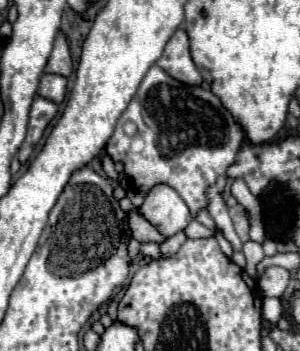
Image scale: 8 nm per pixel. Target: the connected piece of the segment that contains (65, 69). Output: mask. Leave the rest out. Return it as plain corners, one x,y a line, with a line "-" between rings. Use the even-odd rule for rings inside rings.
62,32
56,36
52,56
46,64
46,72
60,74
60,76
66,76
66,78
72,72
72,58
70,58
70,50
68,50
68,44
66,44
66,38
64,38

